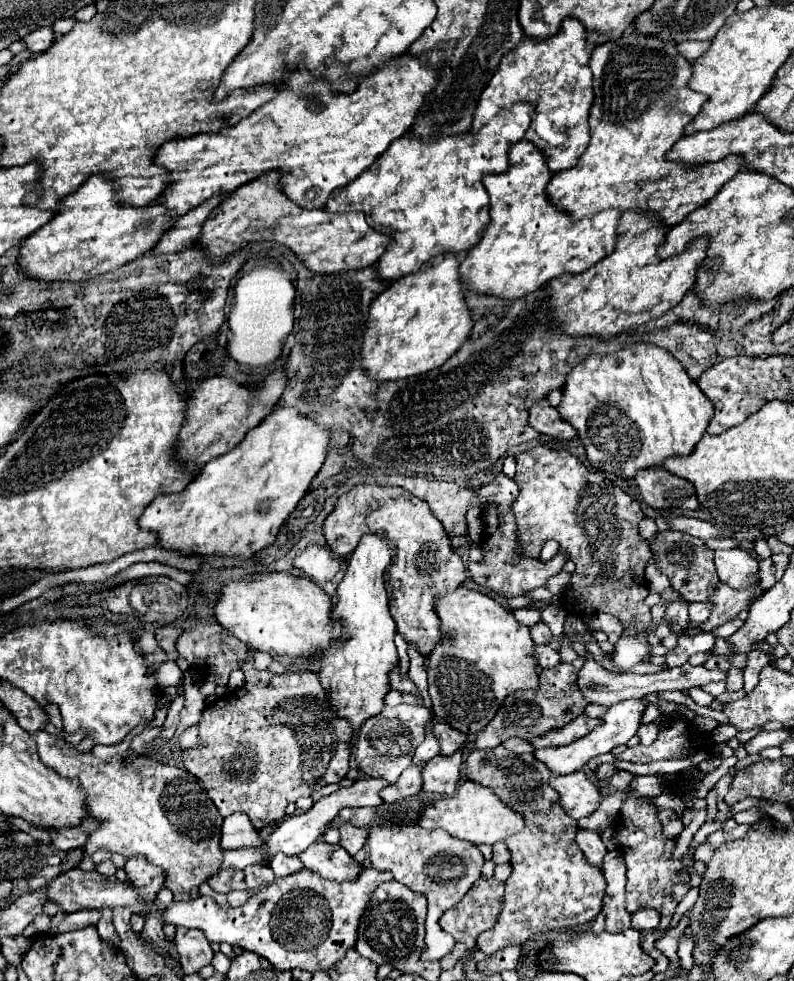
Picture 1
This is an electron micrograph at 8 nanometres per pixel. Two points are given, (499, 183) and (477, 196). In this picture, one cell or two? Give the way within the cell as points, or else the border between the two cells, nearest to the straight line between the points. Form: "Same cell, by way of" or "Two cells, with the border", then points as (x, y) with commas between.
Two cells, with the border (470, 250), (478, 244), (482, 232), (490, 223), (490, 197), (482, 182), (483, 177), (488, 174), (506, 172), (509, 166), (509, 149), (524, 139)

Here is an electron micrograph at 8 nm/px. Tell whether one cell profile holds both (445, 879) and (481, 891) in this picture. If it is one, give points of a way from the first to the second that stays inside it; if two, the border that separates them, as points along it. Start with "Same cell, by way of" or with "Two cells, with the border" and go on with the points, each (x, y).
Two cells, with the border (440, 961), (454, 949), (455, 938), (440, 928), (438, 920), (446, 910), (455, 906), (457, 901), (464, 897), (464, 894), (470, 890), (481, 876)

